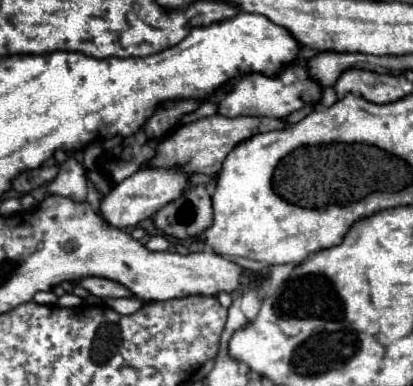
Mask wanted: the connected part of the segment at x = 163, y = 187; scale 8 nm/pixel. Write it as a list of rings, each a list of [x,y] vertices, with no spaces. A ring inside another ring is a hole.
[[[157,166],[141,168],[133,176],[115,184],[113,190],[107,196],[103,196],[101,216],[115,228],[137,226],[141,220],[151,218],[163,206],[175,202],[175,198],[179,198],[179,194],[187,190],[187,184],[189,184],[189,174],[185,174],[179,166],[177,168],[157,168]]]

